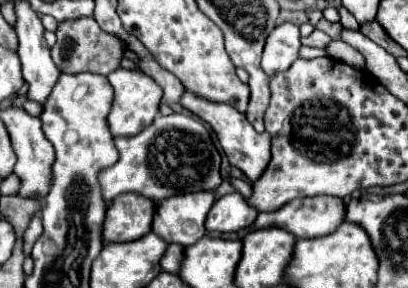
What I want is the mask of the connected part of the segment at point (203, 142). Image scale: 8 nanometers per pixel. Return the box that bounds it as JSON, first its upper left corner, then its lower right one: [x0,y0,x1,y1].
[100,115,222,203]

